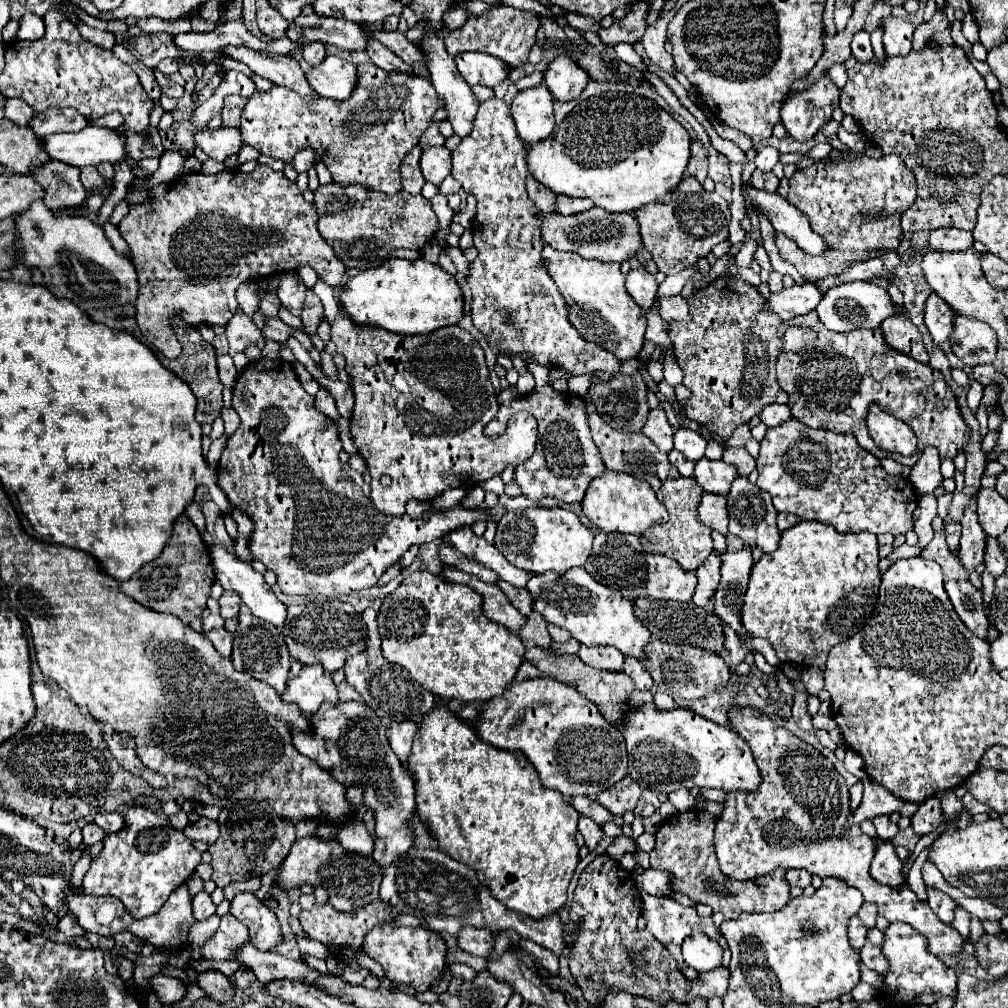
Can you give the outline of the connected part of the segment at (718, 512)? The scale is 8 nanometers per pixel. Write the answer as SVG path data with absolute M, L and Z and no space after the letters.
M703 494L703 500L699 504L699 520L709 526L711 530L721 532L727 536L727 506L725 506L725 496L715 496L715 494Z

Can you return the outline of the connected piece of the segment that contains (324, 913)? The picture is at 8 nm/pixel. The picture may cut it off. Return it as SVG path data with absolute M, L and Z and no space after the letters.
M375 900L373 904L367 904L365 908L353 910L353 912L339 912L329 902L327 904L315 904L311 910L301 910L299 920L301 920L301 926L303 926L303 930L305 930L305 934L309 938L319 940L325 946L331 946L333 948L333 956L339 956L341 958L341 948L343 946L349 946L357 954L363 952L365 934L371 928L379 926L379 924L393 922L397 916L399 916L399 910L397 908L393 908L391 904L385 904L381 900Z

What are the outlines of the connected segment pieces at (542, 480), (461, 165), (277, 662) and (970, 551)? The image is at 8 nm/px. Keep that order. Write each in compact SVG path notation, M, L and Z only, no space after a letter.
M547 376L537 380L535 392L511 402L503 402L497 414L497 420L507 422L507 416L515 412L529 412L539 424L535 454L515 468L515 482L521 486L521 492L533 500L549 496L561 502L581 502L589 482L595 476L603 474L605 468L589 434L587 412L583 412L583 400L569 392L559 394L545 382Z
M489 98L481 102L471 134L465 140L461 140L461 144L451 154L453 154L451 176L461 182L465 192L477 198L477 212L473 218L471 232L473 232L475 248L479 256L475 258L475 262L471 262L471 274L467 276L469 286L473 290L471 314L473 314L475 328L479 328L499 352L515 352L521 358L531 356L547 368L563 366L573 376L591 374L591 372L607 372L611 376L619 374L621 360L617 356L613 356L611 352L595 344L587 344L579 336L579 332L575 332L573 324L567 320L569 312L567 312L565 300L559 296L559 290L553 278L549 276L547 266L541 262L543 260L541 250L545 244L539 236L537 208L525 192L525 176L529 174L527 148L517 138L515 122L511 120L511 112L509 112L509 104L505 104L499 98Z
M241 612L237 618L239 618L239 624L237 624L237 632L233 640L233 656L231 656L235 670L249 672L255 680L267 682L271 688L275 688L275 692L283 694L289 680L291 658L289 658L287 646L283 644L283 636L279 636L277 626L267 624L249 612Z
M973 494L971 502L965 506L963 518L961 518L961 526L963 526L963 534L961 534L961 564L965 568L975 568L977 564L985 562L985 546L987 546L987 536L983 532L983 528L977 522L977 494Z

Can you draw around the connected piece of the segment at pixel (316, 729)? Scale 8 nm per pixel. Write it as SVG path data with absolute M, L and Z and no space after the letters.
M323 702L307 720L309 732L291 730L295 750L315 760L345 788L359 786L363 790L363 804L375 818L373 858L385 868L395 856L407 852L415 840L415 782L409 770L391 750L381 718L361 702Z

